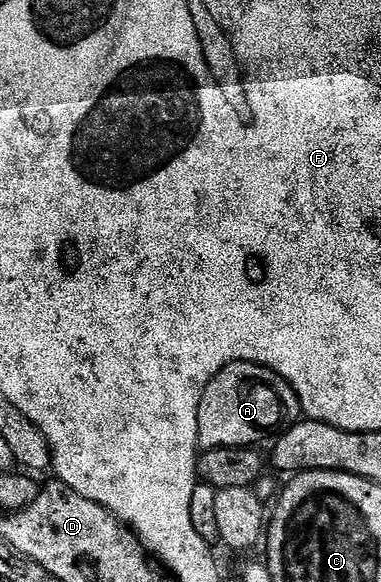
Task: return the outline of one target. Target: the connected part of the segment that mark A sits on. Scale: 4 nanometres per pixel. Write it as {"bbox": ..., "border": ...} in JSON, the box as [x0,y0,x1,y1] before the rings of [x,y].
{"bbox":[199,362,301,450],"border":[[[230,362],[205,388],[199,405],[199,445],[208,450],[220,450],[226,446],[258,447],[266,434],[282,435],[289,426],[300,421],[301,411],[295,390],[281,376],[277,376],[267,366],[252,362]]]}

